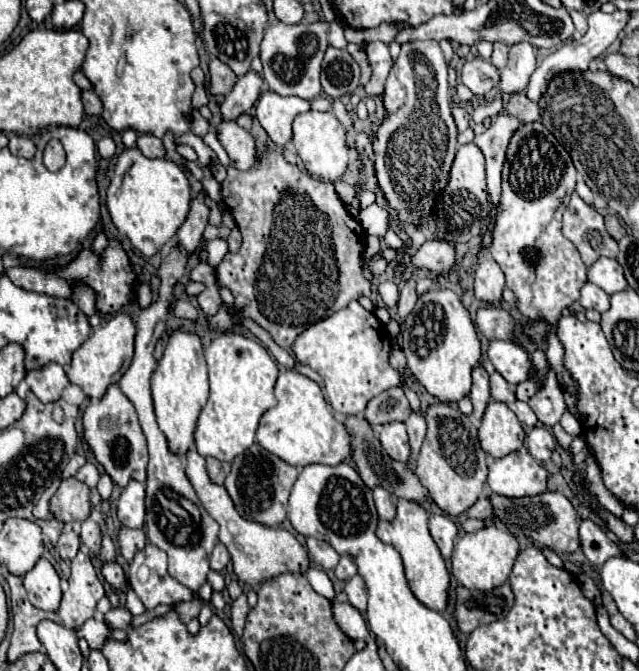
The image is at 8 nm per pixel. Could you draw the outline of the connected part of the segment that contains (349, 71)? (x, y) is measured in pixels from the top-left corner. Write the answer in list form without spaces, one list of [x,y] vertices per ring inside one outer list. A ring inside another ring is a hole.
[[[328,48],[322,62],[322,88],[328,96],[340,98],[352,94],[360,86],[360,66],[356,60],[338,48]]]

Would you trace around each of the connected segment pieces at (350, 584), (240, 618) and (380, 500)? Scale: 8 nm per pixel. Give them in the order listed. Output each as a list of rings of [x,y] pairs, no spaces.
[[[352,576],[352,580],[346,582],[346,594],[348,594],[348,602],[350,602],[358,612],[366,612],[368,590],[364,588],[364,582],[360,580],[360,576]]]
[[[244,594],[232,602],[232,626],[234,626],[234,630],[236,630],[238,636],[240,636],[242,628],[244,628],[248,610],[250,610],[250,608],[248,608],[248,602],[246,602],[246,596],[244,596]]]
[[[374,488],[374,502],[376,502],[380,520],[392,522],[396,518],[396,502],[398,502],[396,496],[392,496],[390,492],[384,492],[382,488]]]

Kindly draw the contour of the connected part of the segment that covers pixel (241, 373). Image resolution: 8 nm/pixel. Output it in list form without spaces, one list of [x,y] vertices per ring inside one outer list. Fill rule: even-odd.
[[[224,332],[210,342],[204,350],[210,374],[210,398],[200,410],[194,444],[200,456],[214,456],[224,462],[232,462],[238,454],[254,444],[254,434],[260,416],[276,404],[274,384],[278,378],[278,366],[268,350],[254,338]]]

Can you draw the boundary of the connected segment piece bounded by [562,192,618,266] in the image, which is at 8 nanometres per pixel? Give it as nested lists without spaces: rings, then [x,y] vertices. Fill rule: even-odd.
[[[576,192],[570,196],[562,218],[562,234],[578,248],[584,264],[594,264],[600,256],[616,258],[618,244],[606,232],[602,216],[592,210]]]

